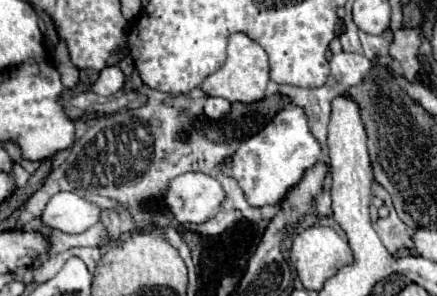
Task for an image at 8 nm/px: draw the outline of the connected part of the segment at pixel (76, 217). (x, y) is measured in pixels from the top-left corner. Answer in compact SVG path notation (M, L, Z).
M74 191L56 193L42 213L42 221L50 229L58 229L64 233L84 233L92 225L100 221L102 209L80 197Z

